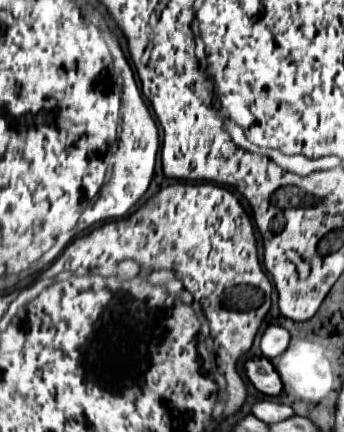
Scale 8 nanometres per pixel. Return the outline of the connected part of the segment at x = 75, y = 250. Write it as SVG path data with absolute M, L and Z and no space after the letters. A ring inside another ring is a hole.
M176 182L162 187L144 204L135 213L125 217L129 221L125 219L109 221L93 229L89 235L75 238L42 275L48 275L48 278L52 279L61 273L61 269L87 273L99 265L115 265L121 259L135 259L140 268L149 274L160 269L172 270L176 278L180 279L183 285L193 293L193 297L201 304L202 311L207 317L210 333L217 343L219 371L225 375L227 385L229 385L229 399L225 403L225 415L238 414L247 398L247 387L237 371L237 363L251 349L255 333L259 331L265 315L271 309L271 291L273 291L257 257L257 241L253 235L253 223L249 215L243 211L239 199L229 189L211 185L211 183L192 185Z

